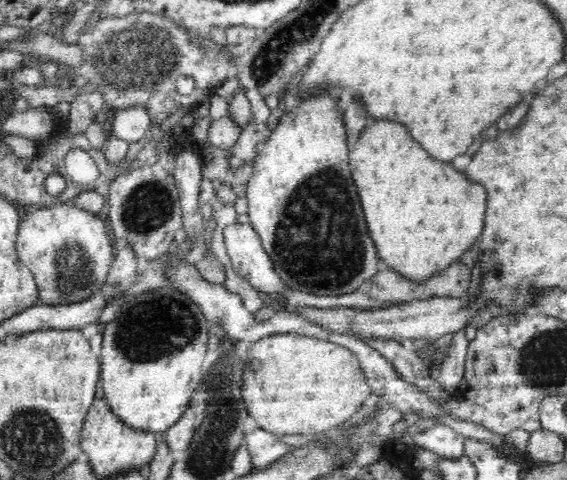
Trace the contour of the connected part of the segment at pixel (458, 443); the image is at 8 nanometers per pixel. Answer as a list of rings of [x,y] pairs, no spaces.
[[[435,425],[425,433],[417,433],[413,436],[416,448],[423,447],[435,452],[443,459],[456,459],[464,455],[464,443],[466,439],[457,435],[452,428],[443,425]]]

